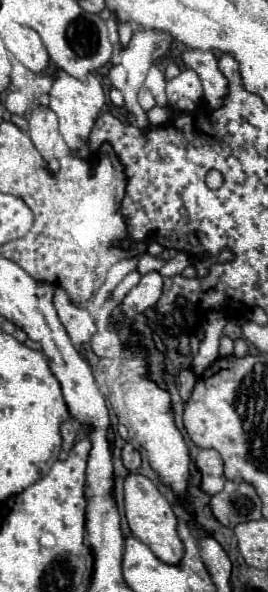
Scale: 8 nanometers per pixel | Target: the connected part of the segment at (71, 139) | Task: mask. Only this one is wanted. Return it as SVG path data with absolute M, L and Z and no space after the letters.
M56 69L52 73L52 79L54 79L54 85L50 89L50 109L58 115L58 121L60 121L60 133L64 137L64 141L68 143L70 149L80 149L88 137L90 137L90 131L92 131L92 125L96 121L96 117L100 115L100 109L104 107L106 103L106 97L104 97L104 89L102 85L98 83L98 79L90 73L88 79L82 83L78 81L76 77L68 75L66 71L62 69Z

